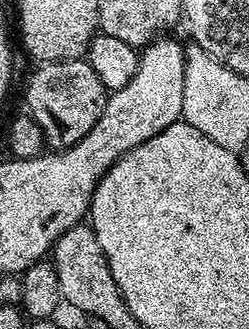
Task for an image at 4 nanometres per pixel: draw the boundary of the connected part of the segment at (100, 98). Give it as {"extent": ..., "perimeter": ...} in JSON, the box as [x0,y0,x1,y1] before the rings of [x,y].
{"extent":[25,59,110,149],"perimeter":[[[88,59],[55,60],[45,62],[29,80],[25,88],[25,104],[28,115],[43,130],[46,145],[50,149],[73,148],[99,122],[110,93],[103,86],[99,74],[89,65]]]}

